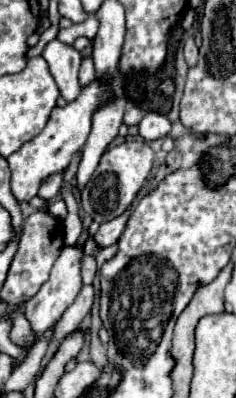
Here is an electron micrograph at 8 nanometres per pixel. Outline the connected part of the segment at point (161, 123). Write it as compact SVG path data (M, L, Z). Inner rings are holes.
M154 111L146 113L144 119L138 123L140 135L142 135L142 139L146 139L146 141L160 139L160 137L168 135L168 133L170 133L170 127L172 127L172 125L170 125L168 117L162 115L162 113L154 113Z

